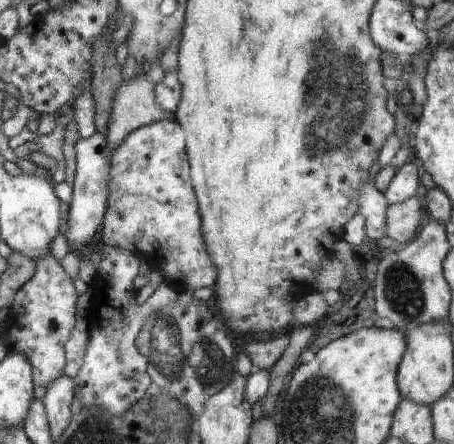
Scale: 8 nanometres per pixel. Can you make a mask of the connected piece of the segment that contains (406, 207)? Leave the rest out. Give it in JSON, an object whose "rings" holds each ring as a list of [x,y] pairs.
{"rings":[[[418,195],[398,204],[388,205],[386,209],[386,237],[394,242],[410,242],[419,233],[424,212]]]}

